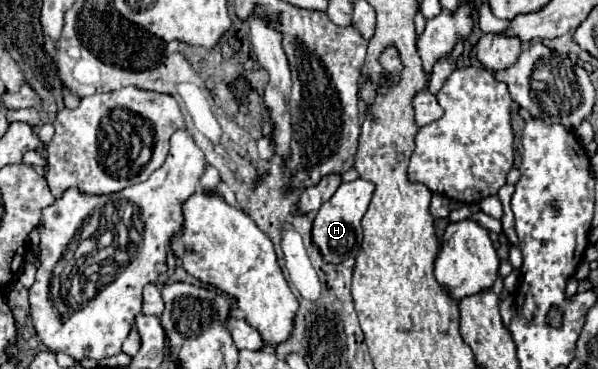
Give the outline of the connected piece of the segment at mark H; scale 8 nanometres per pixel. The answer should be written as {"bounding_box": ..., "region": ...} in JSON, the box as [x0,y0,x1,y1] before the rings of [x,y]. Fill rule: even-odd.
{"bounding_box":[312,180,374,264],"region":[[[354,180],[354,182],[342,182],[340,188],[334,192],[334,196],[322,204],[322,208],[318,210],[316,218],[314,218],[314,226],[312,226],[312,240],[314,244],[320,248],[322,256],[326,262],[344,262],[344,264],[352,264],[358,250],[360,250],[360,242],[362,242],[362,218],[368,210],[368,202],[372,200],[374,194],[374,186],[368,180]]]}

